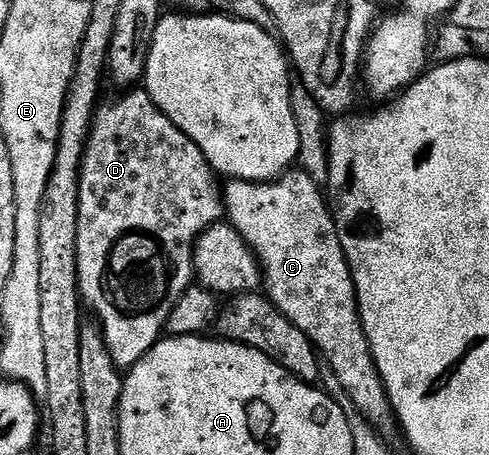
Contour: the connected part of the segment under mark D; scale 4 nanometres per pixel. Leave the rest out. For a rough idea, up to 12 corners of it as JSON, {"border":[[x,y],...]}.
{"border":[[126,90],[78,173],[78,294],[114,365],[163,339],[224,216],[200,146]]}

